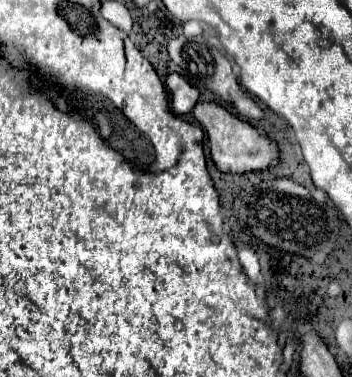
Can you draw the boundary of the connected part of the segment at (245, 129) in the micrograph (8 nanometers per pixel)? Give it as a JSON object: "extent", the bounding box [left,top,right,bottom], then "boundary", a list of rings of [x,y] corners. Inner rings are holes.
{"extent":[193,102,279,174],"boundary":[[[199,102],[193,110],[193,118],[201,124],[201,128],[209,136],[209,152],[211,160],[221,172],[245,174],[245,172],[261,172],[275,164],[279,164],[279,146],[267,134],[261,134],[255,126],[231,114],[217,102]]]}

